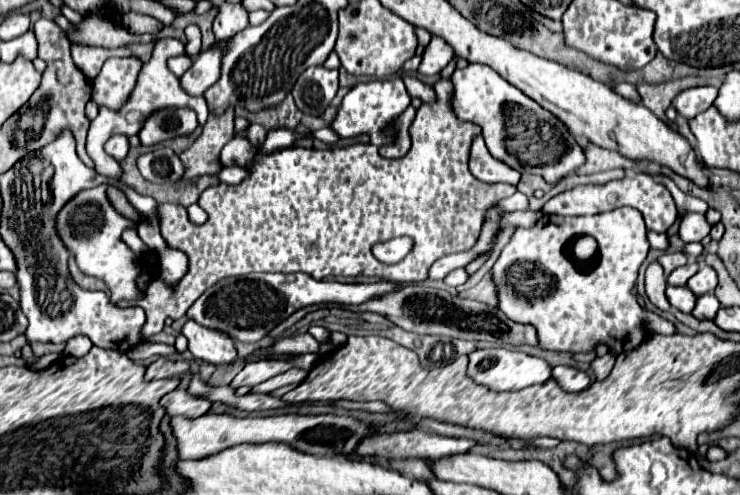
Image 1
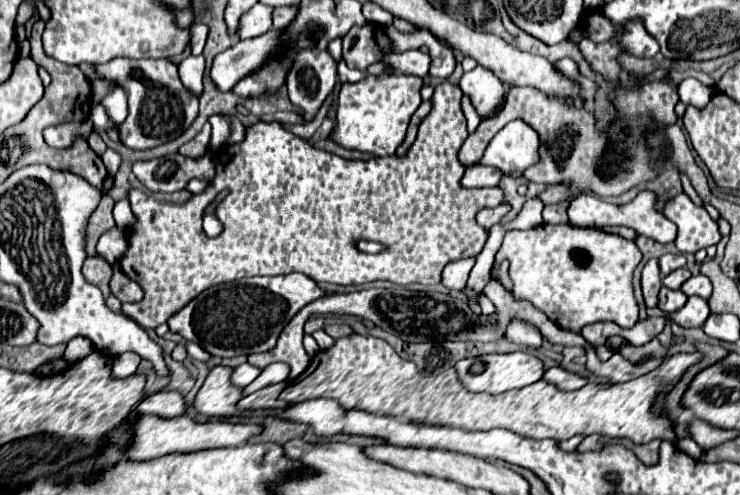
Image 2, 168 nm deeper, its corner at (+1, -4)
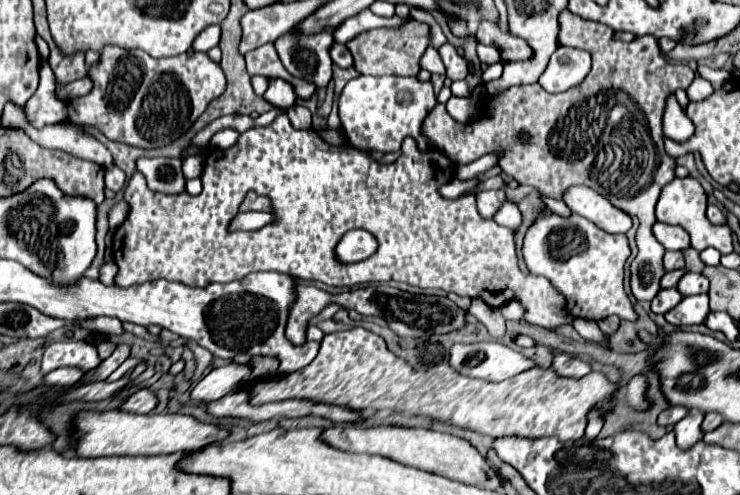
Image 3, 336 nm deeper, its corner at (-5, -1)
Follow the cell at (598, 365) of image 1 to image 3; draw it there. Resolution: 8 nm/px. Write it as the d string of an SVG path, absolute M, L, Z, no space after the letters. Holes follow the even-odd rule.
M575 320L575 330L579 333L581 338L585 338L585 340L591 340L591 342L601 342L601 340L605 340L605 336L601 334L601 330L596 322L589 322L589 320Z

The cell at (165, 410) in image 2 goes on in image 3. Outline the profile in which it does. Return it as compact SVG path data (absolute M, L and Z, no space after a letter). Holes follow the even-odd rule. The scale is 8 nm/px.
M141 388L139 392L131 394L119 406L119 410L123 410L123 412L135 412L135 414L149 414L155 408L155 404L157 404L155 394L151 390L147 390L147 388Z

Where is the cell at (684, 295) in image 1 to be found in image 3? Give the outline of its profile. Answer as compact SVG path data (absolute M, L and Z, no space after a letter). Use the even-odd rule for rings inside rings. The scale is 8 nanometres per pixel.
M667 288L667 290L659 290L659 294L653 298L651 302L651 310L655 314L665 314L669 312L671 308L675 308L679 302L681 302L681 294L677 288Z

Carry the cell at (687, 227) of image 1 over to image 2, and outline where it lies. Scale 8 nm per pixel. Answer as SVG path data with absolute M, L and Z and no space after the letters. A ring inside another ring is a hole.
M685 193L667 201L663 215L679 227L675 247L681 253L695 253L709 245L717 245L721 239L717 223L703 207L697 207Z

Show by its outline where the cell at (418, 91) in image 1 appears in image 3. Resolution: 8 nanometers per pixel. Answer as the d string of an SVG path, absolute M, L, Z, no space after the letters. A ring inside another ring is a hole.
M333 42L331 48L329 48L329 54L331 54L331 60L341 66L341 68L351 68L353 66L353 58L351 58L351 52L347 50L347 46L339 44L339 42Z

